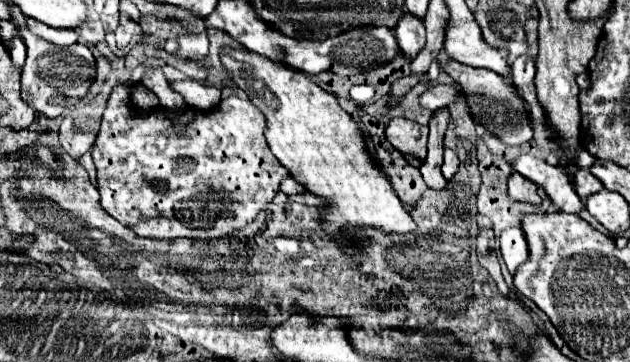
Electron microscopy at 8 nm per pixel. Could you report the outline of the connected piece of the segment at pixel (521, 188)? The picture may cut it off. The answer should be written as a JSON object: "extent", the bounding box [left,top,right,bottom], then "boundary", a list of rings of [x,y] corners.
{"extent":[507,173,541,205],"boundary":[[[511,173],[507,185],[509,185],[509,197],[511,199],[527,201],[527,203],[533,203],[533,205],[541,203],[541,197],[537,193],[539,187],[531,185],[531,181],[527,181],[527,177],[519,177],[519,173]]]}

